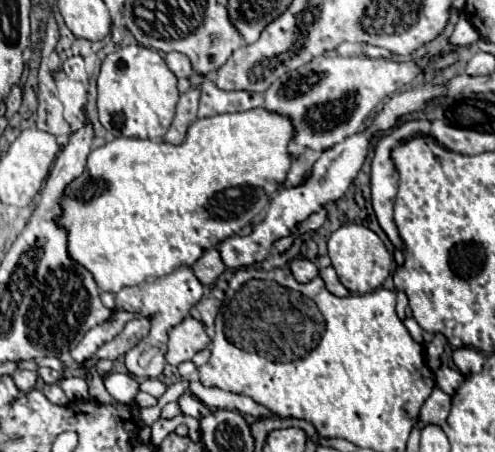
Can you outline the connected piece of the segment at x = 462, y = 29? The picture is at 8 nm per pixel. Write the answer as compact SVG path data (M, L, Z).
M459 17L459 23L455 25L455 31L451 35L451 43L453 45L469 45L475 41L479 41L475 27L471 25L471 21L467 17Z

